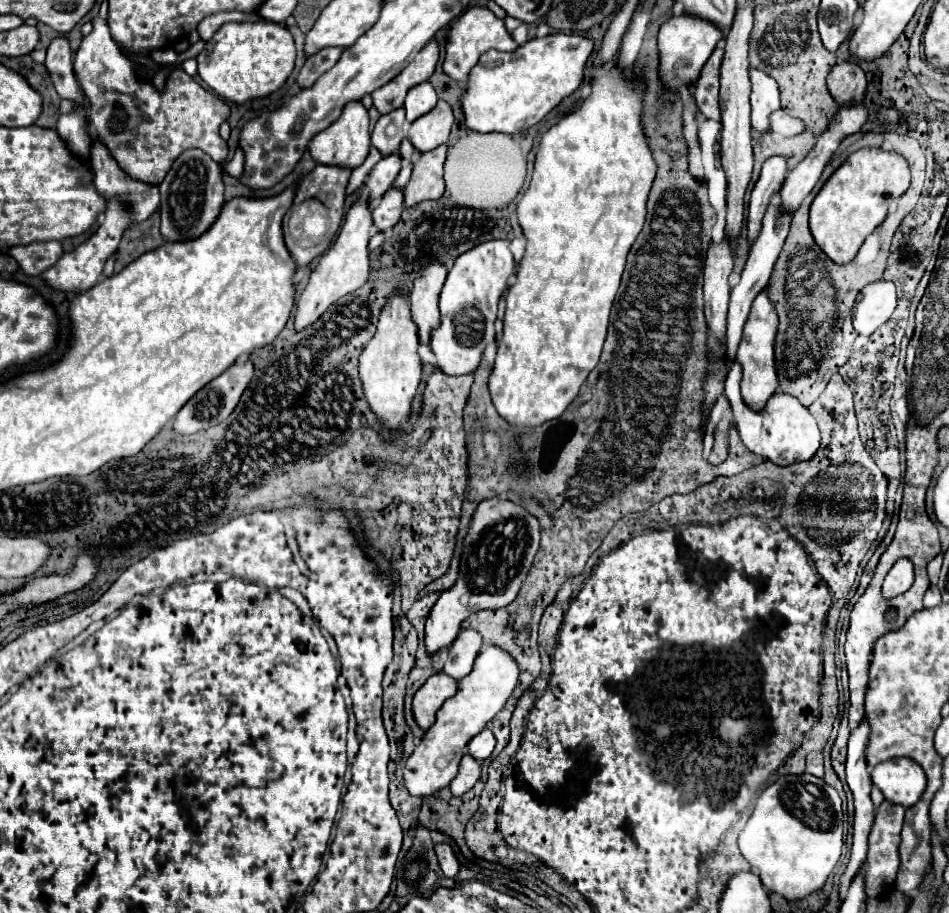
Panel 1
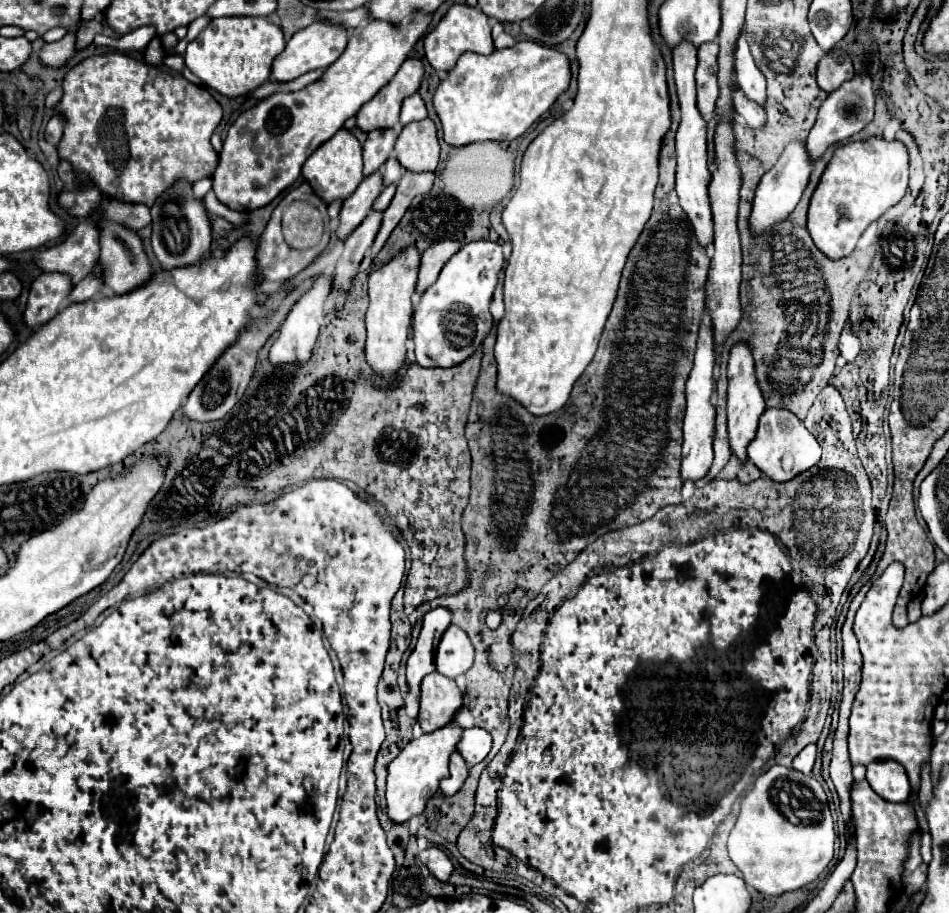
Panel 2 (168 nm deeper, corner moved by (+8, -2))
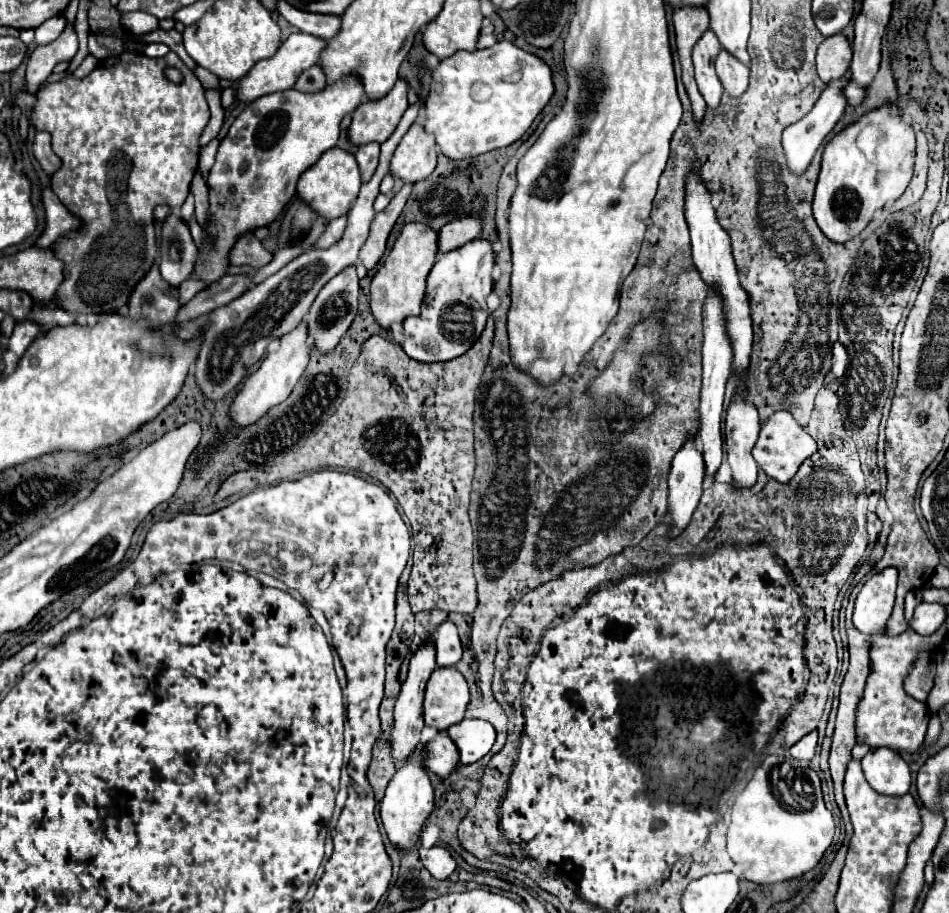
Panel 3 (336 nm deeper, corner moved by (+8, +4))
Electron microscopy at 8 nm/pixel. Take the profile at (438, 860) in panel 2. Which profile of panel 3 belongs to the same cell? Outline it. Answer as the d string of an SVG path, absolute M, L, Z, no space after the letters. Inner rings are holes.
M420 847L420 859L434 879L448 879L456 869L454 857L444 847L432 847L432 849Z

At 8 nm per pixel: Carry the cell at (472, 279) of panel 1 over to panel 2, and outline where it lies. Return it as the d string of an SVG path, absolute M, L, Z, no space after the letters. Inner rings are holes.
M492 241L464 245L444 265L438 281L422 295L412 321L416 363L420 367L454 367L466 361L492 329L490 301L498 285L504 257L502 247Z

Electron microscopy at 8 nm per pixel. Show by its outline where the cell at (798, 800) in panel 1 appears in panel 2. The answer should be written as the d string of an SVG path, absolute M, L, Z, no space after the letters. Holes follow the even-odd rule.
M774 765L754 783L754 789L742 799L740 815L728 837L728 853L734 865L740 869L748 887L760 891L762 895L782 895L796 891L812 883L834 857L836 831L832 813L828 809L828 799L822 785L812 775L800 775L796 769Z

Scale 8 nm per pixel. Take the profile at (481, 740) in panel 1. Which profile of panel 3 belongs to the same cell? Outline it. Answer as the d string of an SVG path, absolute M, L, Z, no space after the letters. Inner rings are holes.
M464 719L448 729L450 739L456 743L460 751L460 763L470 765L480 761L494 745L496 731L488 721L480 719Z

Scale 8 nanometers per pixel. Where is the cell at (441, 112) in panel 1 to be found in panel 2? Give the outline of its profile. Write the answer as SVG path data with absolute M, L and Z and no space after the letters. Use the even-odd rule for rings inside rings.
M422 119L408 123L396 139L394 155L408 171L434 171L440 155L434 121Z

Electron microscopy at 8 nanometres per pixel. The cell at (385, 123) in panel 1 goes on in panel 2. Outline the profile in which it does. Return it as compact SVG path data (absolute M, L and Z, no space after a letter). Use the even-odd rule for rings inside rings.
M374 129L364 143L364 175L378 171L390 157L396 143L396 129Z

